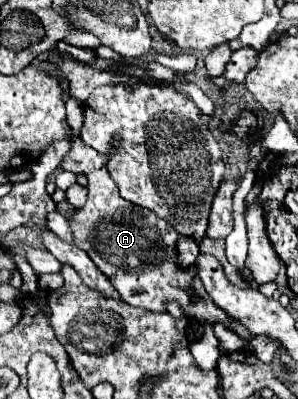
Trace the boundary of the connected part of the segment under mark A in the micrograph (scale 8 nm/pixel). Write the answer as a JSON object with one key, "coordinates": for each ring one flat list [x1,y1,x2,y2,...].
{"coordinates":[[75,139,75,145,61,163,61,167,71,173,85,173,89,179,87,187,93,199,87,199,87,203,81,209,77,209,77,213,69,219,69,225,73,229,75,245,81,247,93,259,93,263,107,275,107,279,119,291,123,301,127,301,133,307,145,307,157,313,165,313,167,303,175,301,189,319,197,319,201,323,205,321,209,325,223,323,227,329,231,329,245,341,251,341,255,337,243,325,239,325,239,321,235,321,231,315,219,309,211,301,211,297,207,297,207,291,201,279,197,277,195,265,177,265,179,233,175,233,175,227,171,227,165,219,157,217,151,209,133,205,119,195,115,181,109,177,105,155,91,149,89,145,83,145,81,139]]}

